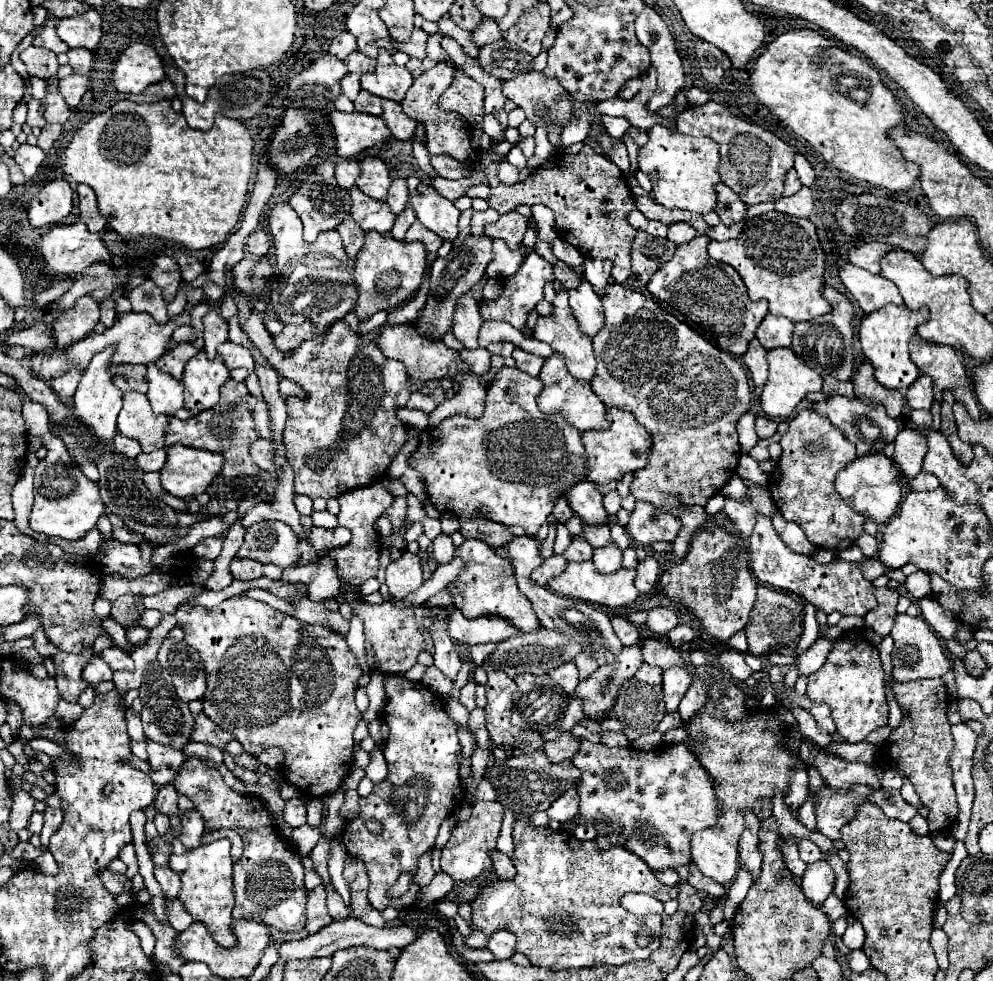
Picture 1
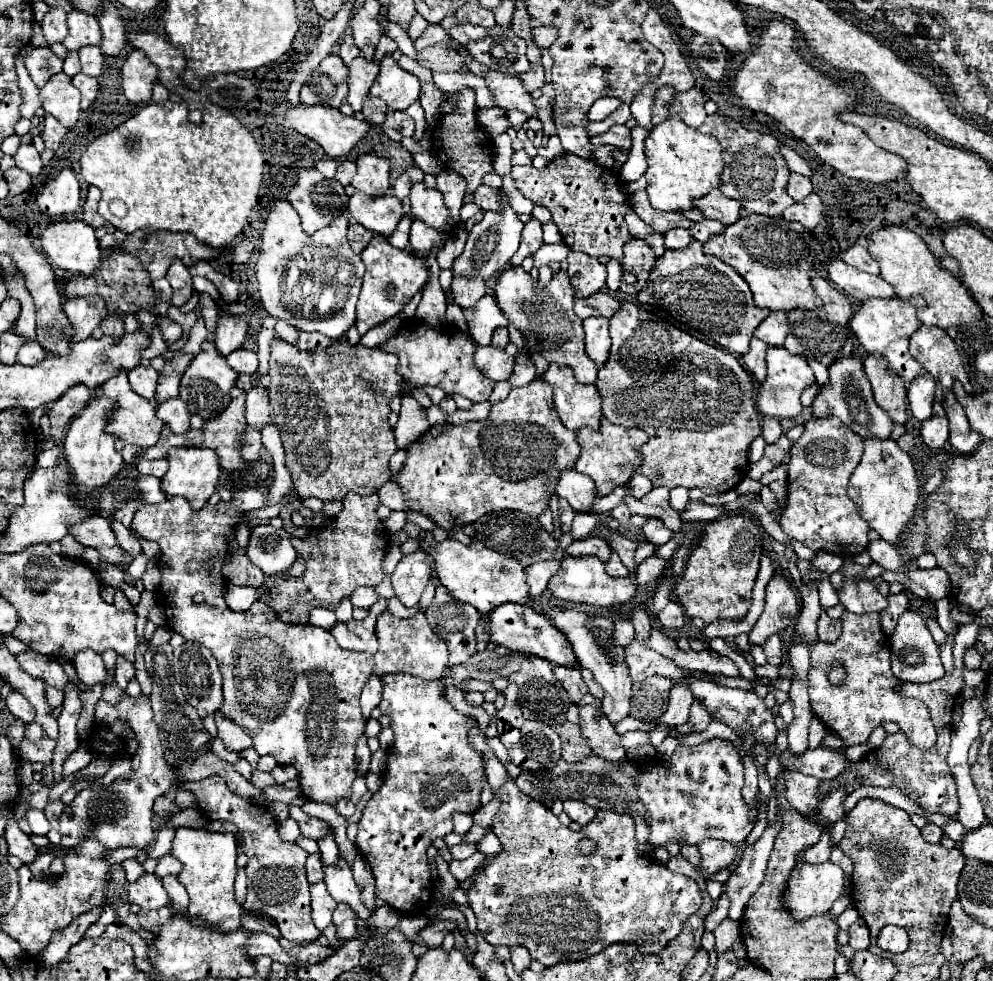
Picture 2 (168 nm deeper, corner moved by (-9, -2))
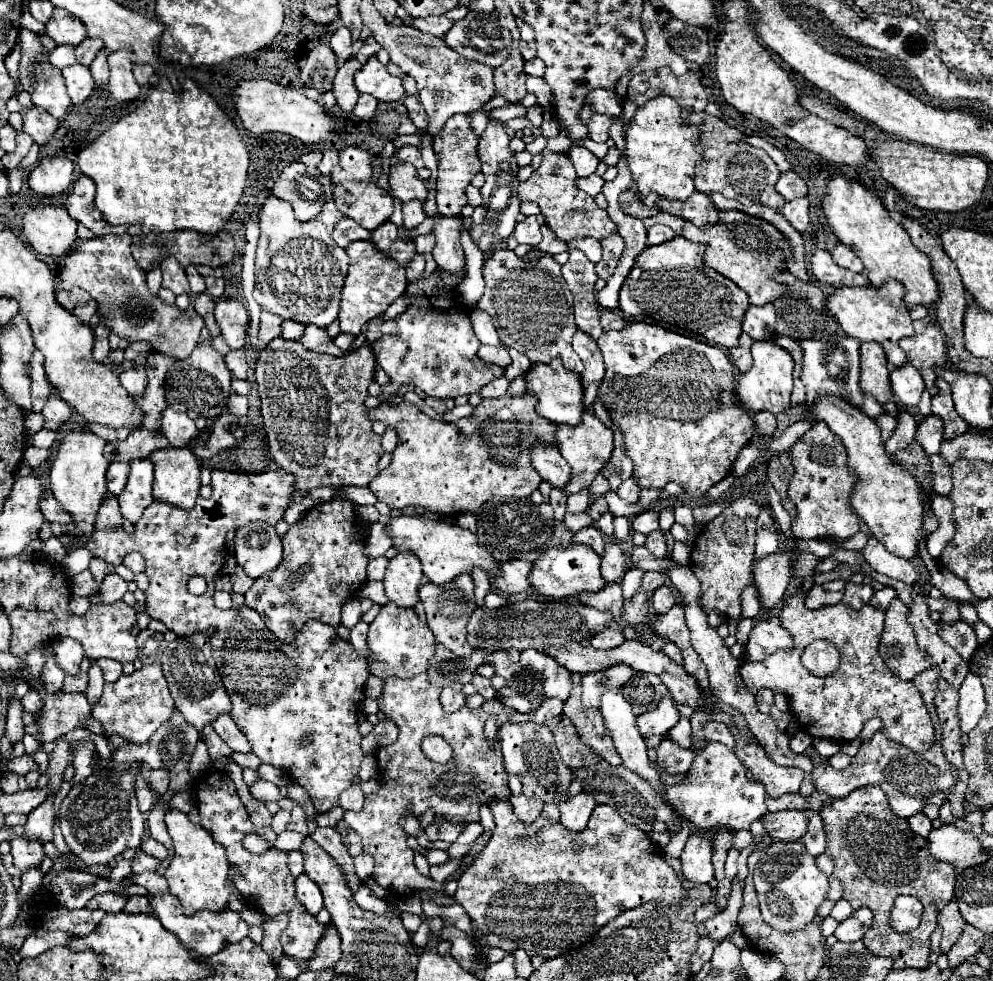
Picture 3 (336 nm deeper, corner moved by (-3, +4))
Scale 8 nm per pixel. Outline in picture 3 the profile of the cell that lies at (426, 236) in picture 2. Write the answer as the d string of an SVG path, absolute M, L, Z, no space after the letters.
M410 200L410 202L406 202L404 206L402 206L402 224L404 224L404 228L406 230L412 230L412 228L416 228L420 222L424 222L424 206L422 206L422 202L420 200Z

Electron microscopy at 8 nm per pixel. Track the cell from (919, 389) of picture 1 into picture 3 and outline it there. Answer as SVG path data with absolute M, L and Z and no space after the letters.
M904 364L890 372L890 386L904 406L916 406L924 392L924 380L912 364Z

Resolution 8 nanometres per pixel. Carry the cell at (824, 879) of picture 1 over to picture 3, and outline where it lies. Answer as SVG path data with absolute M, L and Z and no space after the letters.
M772 840L766 850L766 862L762 858L752 872L762 918L778 932L796 932L810 924L828 892L828 878L818 870L814 856L800 854L800 850L806 850L802 842Z

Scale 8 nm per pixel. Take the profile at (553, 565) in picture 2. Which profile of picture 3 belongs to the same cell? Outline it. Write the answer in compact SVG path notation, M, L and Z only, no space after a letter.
M508 560L508 562L498 562L498 566L500 566L500 574L490 578L492 590L496 590L498 594L518 594L530 588L528 582L528 572L532 568L530 562Z

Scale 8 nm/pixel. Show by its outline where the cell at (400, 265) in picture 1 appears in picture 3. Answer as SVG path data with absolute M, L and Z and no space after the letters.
M354 242L346 248L350 256L350 268L340 294L340 332L358 336L362 326L378 314L384 314L388 306L406 290L406 270L398 268L394 260L384 260L384 252L378 252L370 242Z

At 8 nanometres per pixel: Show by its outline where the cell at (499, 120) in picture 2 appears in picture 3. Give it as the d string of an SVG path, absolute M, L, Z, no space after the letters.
M502 106L502 108L494 108L490 114L494 116L494 120L508 122L508 120L512 120L512 118L526 116L526 108L524 108L524 106Z

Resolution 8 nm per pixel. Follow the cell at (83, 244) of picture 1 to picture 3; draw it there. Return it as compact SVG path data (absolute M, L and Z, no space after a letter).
M38 206L24 214L22 232L28 244L42 256L66 256L76 240L78 222L64 208Z

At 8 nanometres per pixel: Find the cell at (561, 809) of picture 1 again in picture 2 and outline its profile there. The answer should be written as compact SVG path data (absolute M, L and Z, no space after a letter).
M566 800L564 802L564 812L570 816L572 822L584 826L596 816L596 808L588 806L586 802L576 802L576 800Z

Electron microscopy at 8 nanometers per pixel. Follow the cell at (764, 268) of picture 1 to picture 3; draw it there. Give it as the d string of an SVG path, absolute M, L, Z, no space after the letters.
M730 210L730 212L720 212L718 222L704 228L684 222L682 236L696 244L704 244L706 246L702 256L704 264L708 268L714 268L722 276L730 278L736 286L740 286L748 294L750 304L774 302L778 296L782 296L782 292L786 292L782 284L772 280L772 276L778 274L780 266L784 264L784 254L778 248L778 244L784 242L784 236L772 224L758 220L754 216Z

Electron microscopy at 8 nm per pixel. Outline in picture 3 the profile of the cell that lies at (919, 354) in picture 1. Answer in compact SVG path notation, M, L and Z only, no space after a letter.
M914 320L916 334L912 338L902 338L900 348L906 352L908 362L918 368L926 382L926 390L936 390L934 366L946 366L946 342L934 320Z

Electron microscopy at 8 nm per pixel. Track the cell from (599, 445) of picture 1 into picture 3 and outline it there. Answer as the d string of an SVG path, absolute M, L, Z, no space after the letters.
M586 410L582 416L582 422L578 426L568 426L568 424L560 424L556 430L556 442L558 442L558 450L560 454L566 458L566 462L572 468L572 476L570 482L564 486L566 494L574 494L580 492L582 488L590 488L592 480L596 478L596 474L602 470L602 466L610 460L614 442L612 442L614 434L608 426L604 426L594 412Z

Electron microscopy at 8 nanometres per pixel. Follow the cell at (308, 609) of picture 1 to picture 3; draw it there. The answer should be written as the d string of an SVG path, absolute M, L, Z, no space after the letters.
M358 622L352 630L350 630L350 644L354 646L354 650L364 656L370 658L370 648L366 646L366 636L368 636L368 624L366 622Z

